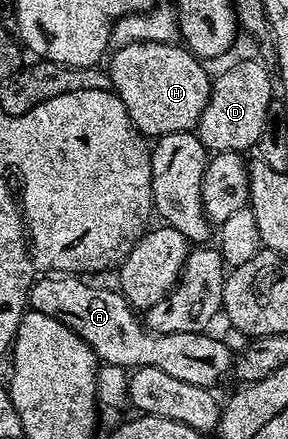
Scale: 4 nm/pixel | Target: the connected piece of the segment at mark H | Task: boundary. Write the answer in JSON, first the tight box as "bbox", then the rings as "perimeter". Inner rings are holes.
{"bbox":[108,40,213,138],"perimeter":[[[140,40],[137,44],[122,44],[111,53],[112,65],[108,68],[108,76],[112,79],[111,91],[126,106],[126,114],[134,122],[134,126],[145,138],[159,138],[166,134],[191,132],[199,125],[202,110],[210,102],[213,77],[208,76],[205,65],[199,56],[188,51],[187,47],[176,42],[162,44],[153,40]]]}

